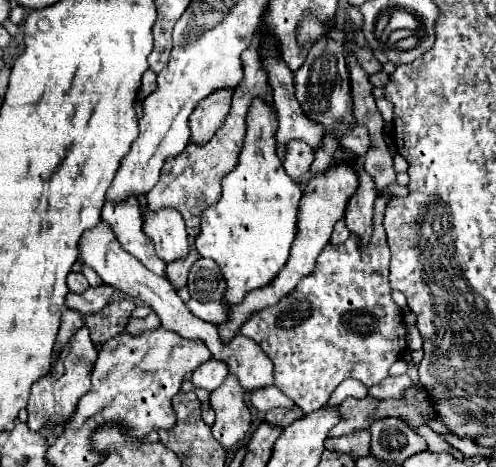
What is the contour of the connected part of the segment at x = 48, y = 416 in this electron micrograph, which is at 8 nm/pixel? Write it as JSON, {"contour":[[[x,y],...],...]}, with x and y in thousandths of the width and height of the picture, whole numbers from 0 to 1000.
{"contour":[[[165,698],[141,724],[133,745],[121,754],[121,767],[117,767],[113,784],[105,788],[105,797],[65,827],[65,848],[56,857],[60,921],[81,925],[89,912],[97,912],[97,904],[121,904],[121,912],[113,912],[113,938],[133,921],[145,887],[153,882],[161,852],[181,835],[181,792],[185,792],[194,767],[198,767],[198,749],[194,749],[194,741],[181,737],[177,702]]]}

